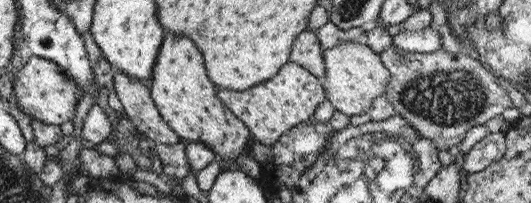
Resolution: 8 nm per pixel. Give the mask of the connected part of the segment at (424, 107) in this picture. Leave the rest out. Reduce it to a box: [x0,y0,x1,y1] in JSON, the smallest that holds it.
[377,45,512,148]

